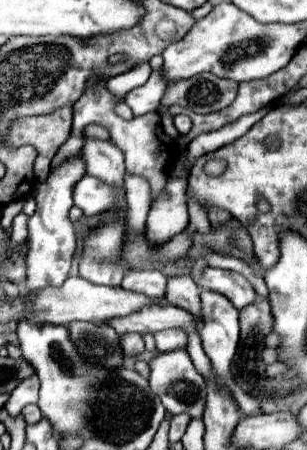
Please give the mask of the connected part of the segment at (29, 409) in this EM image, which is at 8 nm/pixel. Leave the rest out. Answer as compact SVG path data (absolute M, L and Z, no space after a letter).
M25 405L23 411L21 411L21 415L23 415L25 423L31 425L31 423L37 423L41 419L41 409L37 405Z

